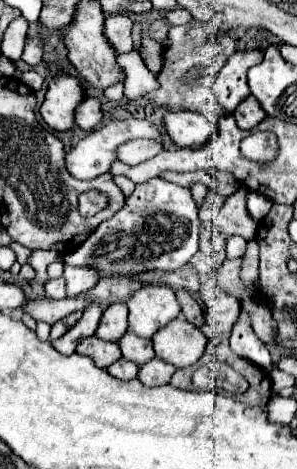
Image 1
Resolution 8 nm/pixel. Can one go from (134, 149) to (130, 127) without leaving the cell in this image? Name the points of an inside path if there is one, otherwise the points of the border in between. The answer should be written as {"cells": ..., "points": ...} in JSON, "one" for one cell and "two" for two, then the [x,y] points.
{"cells":"two","points":[[118,159],[117,150],[125,142],[128,142],[129,140],[151,139],[161,143]]}

